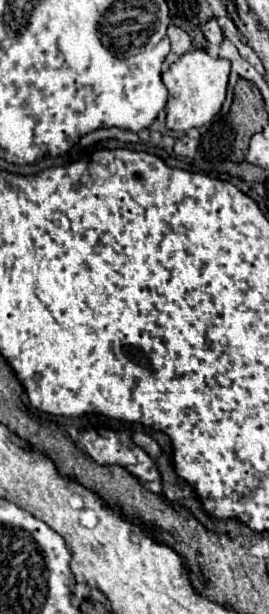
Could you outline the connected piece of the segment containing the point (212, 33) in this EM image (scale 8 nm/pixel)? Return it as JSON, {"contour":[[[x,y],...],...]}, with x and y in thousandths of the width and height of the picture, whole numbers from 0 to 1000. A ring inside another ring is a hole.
{"contour":[[[777,31],[777,34],[747,44],[747,50],[755,50],[755,57],[770,60],[770,67],[777,67],[777,70],[792,70],[792,73],[814,73],[814,70],[829,67],[822,44],[807,41],[807,34],[799,34],[799,31]]]}

